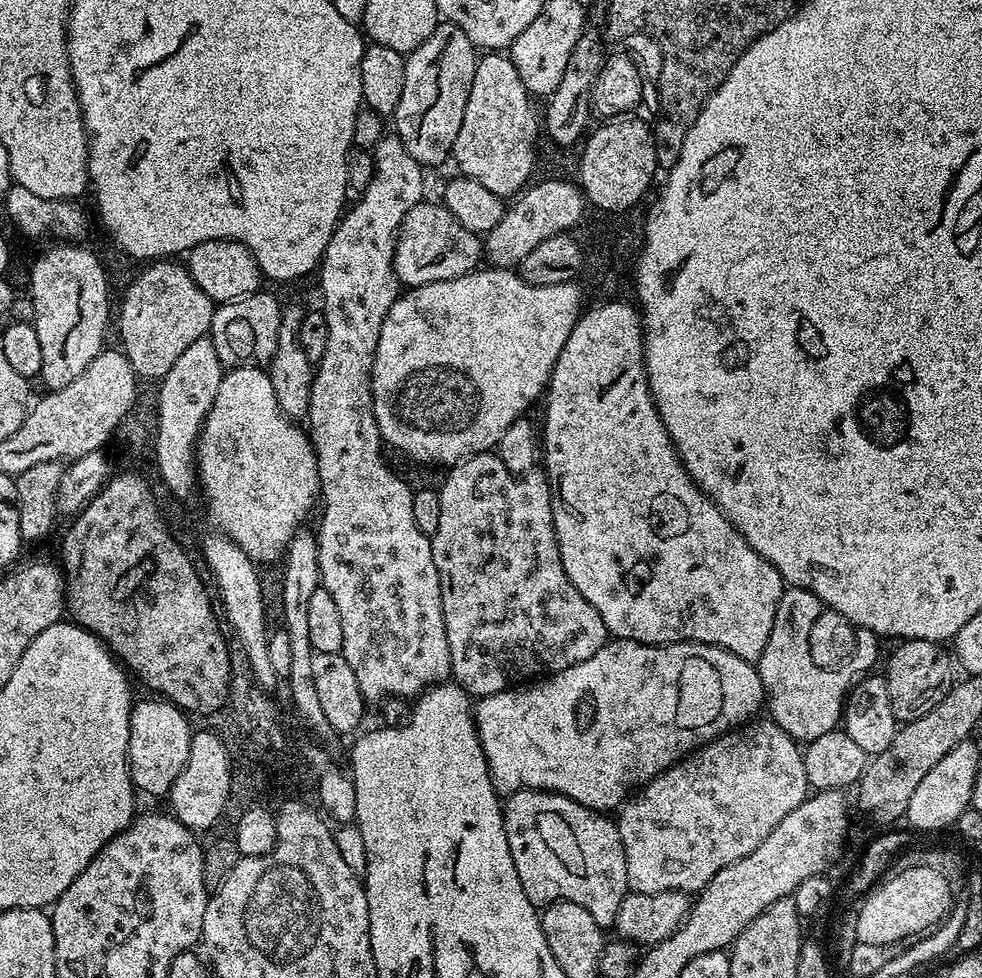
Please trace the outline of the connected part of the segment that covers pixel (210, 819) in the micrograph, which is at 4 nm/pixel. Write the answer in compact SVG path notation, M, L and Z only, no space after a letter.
M211 730L193 731L186 766L182 766L182 774L178 774L166 797L167 803L172 803L171 815L193 830L212 828L219 822L231 792L234 792L234 769L229 745Z

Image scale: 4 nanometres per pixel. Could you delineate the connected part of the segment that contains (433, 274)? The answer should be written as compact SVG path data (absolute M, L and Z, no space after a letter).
M428 203L415 204L406 214L406 218L402 218L400 233L396 235L392 268L396 271L397 280L408 288L417 288L430 282L446 282L450 278L464 276L467 272L475 272L479 265L476 263L482 260L481 237L466 230L466 226L462 226L462 222L458 222L458 218L454 218L454 214L450 214L450 210L445 208L443 203Z

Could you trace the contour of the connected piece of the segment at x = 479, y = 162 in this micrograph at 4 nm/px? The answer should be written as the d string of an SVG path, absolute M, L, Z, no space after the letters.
M492 50L477 59L470 98L466 102L466 114L462 114L462 130L458 130L458 138L452 147L451 159L456 160L460 167L459 175L469 176L474 182L482 182L486 190L501 198L515 197L533 179L532 163L535 165L538 160L538 139L531 102L528 87L522 82L511 55Z

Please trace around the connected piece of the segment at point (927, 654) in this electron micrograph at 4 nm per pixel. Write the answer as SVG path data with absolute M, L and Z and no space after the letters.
M906 640L897 643L892 657L888 660L888 672L886 679L890 690L890 706L894 710L897 721L907 722L914 718L922 718L946 698L946 694L952 689L954 677L954 660L943 643L935 640Z

